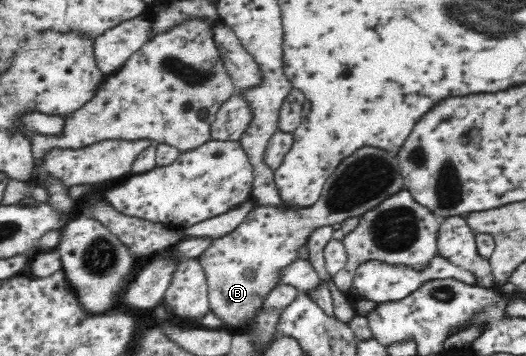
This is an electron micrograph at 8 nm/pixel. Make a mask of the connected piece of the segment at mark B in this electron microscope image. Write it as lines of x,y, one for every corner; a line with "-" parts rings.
361,147
345,157
325,181
322,194
308,207
297,211
283,212
271,206
253,205
245,218
233,229
233,232
212,240
198,256
198,263
203,271
208,286
208,299
211,312
223,320
223,328
233,331
250,323
263,297
277,286
278,272
296,258
296,250
307,242
311,230
318,226
342,223
346,218
360,217
364,212
376,207
385,197
393,196
403,187
403,177
398,169
396,156
381,148

